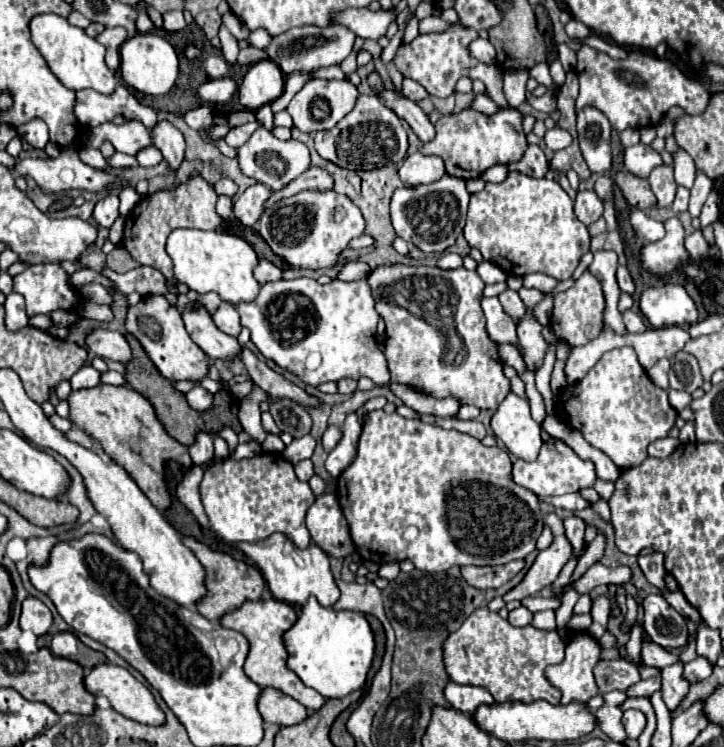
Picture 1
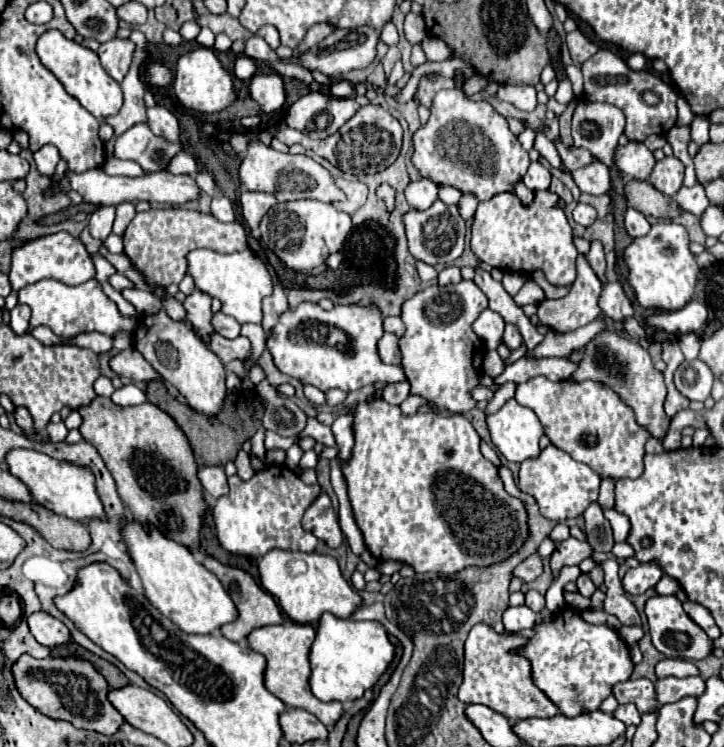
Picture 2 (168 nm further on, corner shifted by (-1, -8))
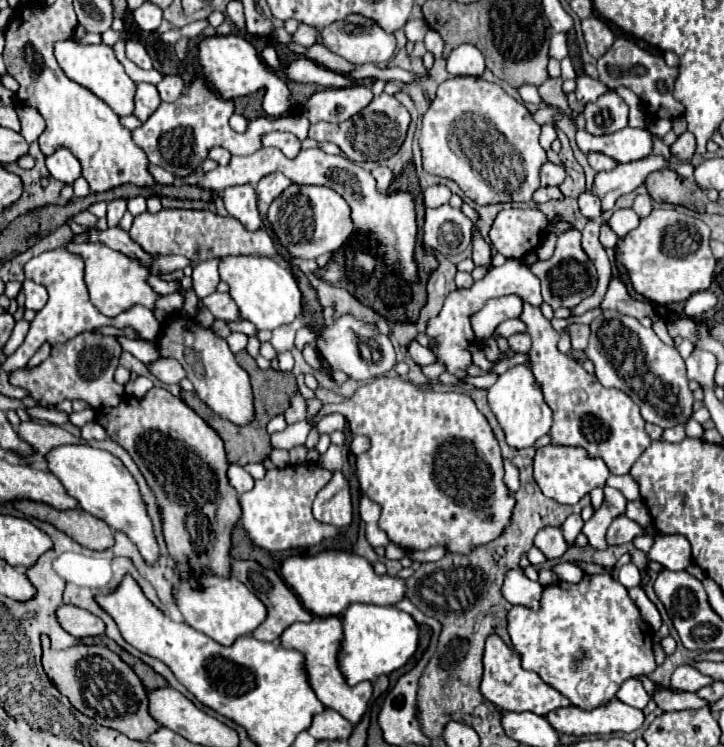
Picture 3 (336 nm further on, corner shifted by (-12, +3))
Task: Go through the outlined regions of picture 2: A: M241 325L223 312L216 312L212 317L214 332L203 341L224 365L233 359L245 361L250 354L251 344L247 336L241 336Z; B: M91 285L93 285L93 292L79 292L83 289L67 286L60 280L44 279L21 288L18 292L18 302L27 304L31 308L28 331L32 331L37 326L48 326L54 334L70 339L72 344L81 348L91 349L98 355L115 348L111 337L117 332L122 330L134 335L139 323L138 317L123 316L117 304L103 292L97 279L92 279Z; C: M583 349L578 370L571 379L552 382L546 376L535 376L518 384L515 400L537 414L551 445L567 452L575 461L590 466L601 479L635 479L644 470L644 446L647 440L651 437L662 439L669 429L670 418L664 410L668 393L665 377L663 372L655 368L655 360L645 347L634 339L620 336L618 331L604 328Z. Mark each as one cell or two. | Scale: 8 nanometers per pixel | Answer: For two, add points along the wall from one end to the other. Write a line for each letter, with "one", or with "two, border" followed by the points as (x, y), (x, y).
A: two, border (214, 332), (217, 331), (230, 338), (240, 335)
B: two, border (110, 337), (99, 331), (88, 331), (81, 332), (70, 339)
C: two, border (571, 379), (577, 381), (590, 379), (606, 384), (632, 410), (634, 419), (651, 436)

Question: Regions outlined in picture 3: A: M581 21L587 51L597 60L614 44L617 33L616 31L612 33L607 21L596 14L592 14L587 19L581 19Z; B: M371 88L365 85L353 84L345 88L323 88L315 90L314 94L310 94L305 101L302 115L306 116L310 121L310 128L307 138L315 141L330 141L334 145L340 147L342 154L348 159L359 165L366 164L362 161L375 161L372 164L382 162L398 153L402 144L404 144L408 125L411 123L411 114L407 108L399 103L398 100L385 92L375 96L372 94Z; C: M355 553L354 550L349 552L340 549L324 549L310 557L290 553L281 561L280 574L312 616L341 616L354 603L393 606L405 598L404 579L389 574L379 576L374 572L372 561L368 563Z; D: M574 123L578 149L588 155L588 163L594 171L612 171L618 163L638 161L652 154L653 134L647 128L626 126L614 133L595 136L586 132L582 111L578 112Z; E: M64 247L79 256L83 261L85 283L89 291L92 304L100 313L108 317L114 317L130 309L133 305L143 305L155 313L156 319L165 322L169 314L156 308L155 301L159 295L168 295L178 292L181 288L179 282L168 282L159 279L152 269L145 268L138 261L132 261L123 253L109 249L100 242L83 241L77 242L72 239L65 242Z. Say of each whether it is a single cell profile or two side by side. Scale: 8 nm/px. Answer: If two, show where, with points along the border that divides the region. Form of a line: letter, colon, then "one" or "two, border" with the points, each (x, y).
A: one
B: two, border (375, 96), (358, 112), (345, 120), (339, 122), (318, 120), (311, 124)
C: one
D: two, border (588, 155), (593, 151), (601, 152), (610, 156), (617, 163)
E: two, border (151, 270), (146, 276), (146, 281), (159, 294)

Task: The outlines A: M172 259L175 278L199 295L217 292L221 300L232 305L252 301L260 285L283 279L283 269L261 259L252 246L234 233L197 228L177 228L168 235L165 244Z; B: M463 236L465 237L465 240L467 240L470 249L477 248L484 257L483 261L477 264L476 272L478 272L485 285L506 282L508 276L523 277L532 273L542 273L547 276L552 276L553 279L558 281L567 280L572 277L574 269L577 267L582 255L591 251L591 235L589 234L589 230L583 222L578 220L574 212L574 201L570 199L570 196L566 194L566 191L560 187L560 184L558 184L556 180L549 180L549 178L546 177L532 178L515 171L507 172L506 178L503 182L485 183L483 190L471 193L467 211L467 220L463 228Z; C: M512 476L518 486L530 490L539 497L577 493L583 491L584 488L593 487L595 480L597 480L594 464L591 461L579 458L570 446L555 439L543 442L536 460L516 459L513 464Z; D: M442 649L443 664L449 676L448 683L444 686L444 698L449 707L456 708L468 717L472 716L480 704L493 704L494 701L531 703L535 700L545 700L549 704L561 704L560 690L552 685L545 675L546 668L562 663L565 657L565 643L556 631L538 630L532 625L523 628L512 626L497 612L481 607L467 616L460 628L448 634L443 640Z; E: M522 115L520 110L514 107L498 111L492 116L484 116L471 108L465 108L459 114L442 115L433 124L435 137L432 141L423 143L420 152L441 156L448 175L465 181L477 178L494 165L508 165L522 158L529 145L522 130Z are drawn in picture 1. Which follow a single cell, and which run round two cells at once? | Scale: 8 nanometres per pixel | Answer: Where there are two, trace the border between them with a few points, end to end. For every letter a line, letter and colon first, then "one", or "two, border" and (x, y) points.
A: two, border (260, 258), (252, 270), (254, 278), (260, 284)
B: two, border (483, 260), (488, 259), (492, 261), (508, 275)
C: one
D: two, border (449, 679), (458, 683), (481, 686), (495, 700)
E: one

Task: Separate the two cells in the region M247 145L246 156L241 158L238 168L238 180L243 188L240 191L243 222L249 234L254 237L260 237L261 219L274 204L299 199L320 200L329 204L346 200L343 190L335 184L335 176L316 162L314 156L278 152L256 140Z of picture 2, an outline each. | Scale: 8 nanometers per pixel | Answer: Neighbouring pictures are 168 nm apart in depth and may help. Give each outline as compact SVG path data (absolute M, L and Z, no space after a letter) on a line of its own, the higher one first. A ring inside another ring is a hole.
M256 140L247 143L247 145L246 156L241 158L238 168L238 180L241 188L273 194L278 203L312 199L332 204L346 200L343 190L335 184L335 176L331 175L329 170L321 166L319 162L316 162L314 156L278 152L278 150Z
M246 189L240 191L240 205L244 224L249 234L260 237L260 222L263 216L278 204L277 198L268 192L256 192Z

